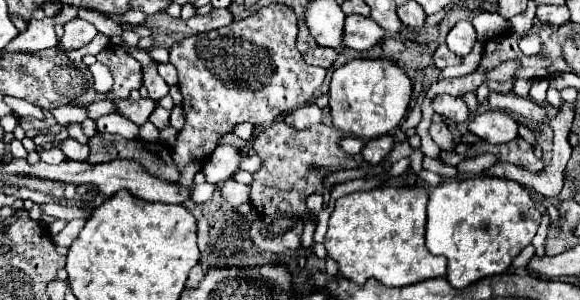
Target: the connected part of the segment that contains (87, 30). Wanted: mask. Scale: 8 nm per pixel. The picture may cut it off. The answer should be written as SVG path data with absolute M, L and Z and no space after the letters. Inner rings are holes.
M73 19L69 23L65 23L65 33L57 43L57 51L65 53L69 49L81 49L83 45L87 45L93 37L97 35L97 29L83 19Z

